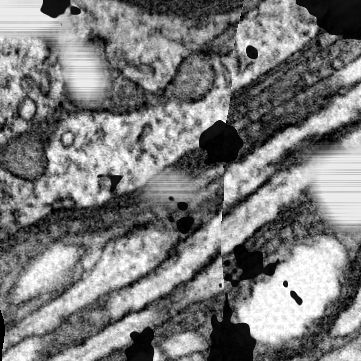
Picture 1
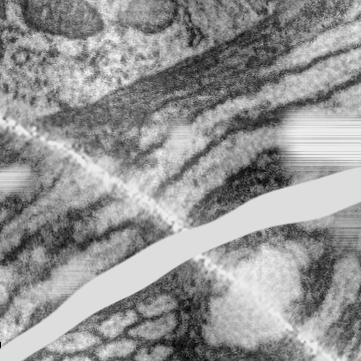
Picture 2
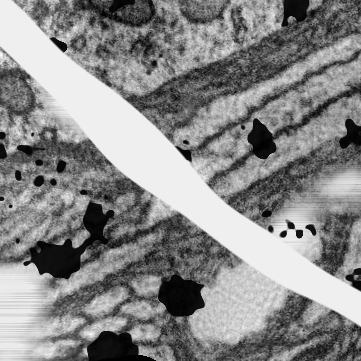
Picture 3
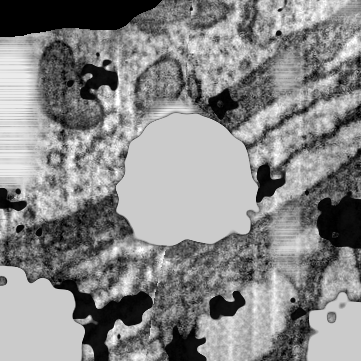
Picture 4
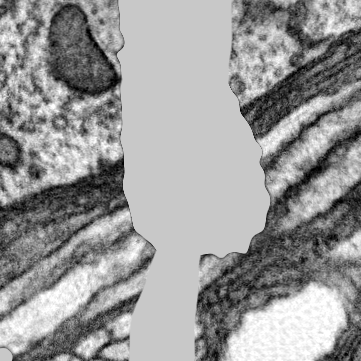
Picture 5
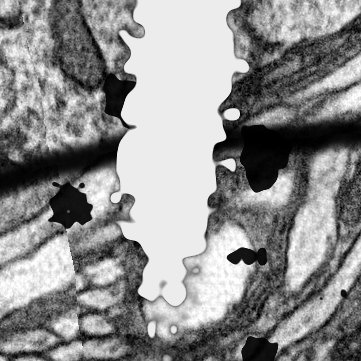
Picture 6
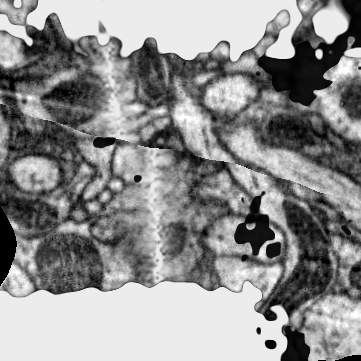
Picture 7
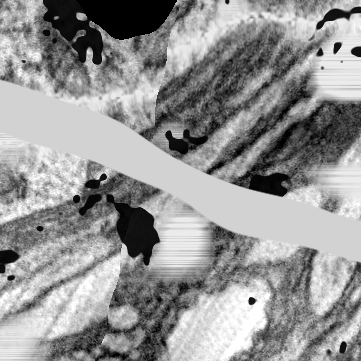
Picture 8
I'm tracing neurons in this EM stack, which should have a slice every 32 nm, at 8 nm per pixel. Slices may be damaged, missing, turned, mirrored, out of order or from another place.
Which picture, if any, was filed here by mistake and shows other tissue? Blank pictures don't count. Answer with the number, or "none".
7

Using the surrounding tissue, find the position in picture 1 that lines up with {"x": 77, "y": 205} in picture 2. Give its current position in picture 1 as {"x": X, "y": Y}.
{"x": 116, "y": 284}

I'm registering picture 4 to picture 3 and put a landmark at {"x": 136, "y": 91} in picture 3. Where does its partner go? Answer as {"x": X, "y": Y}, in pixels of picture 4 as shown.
{"x": 89, "y": 201}

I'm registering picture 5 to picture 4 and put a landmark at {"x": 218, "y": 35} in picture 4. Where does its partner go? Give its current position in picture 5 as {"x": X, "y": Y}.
{"x": 265, "y": 33}

